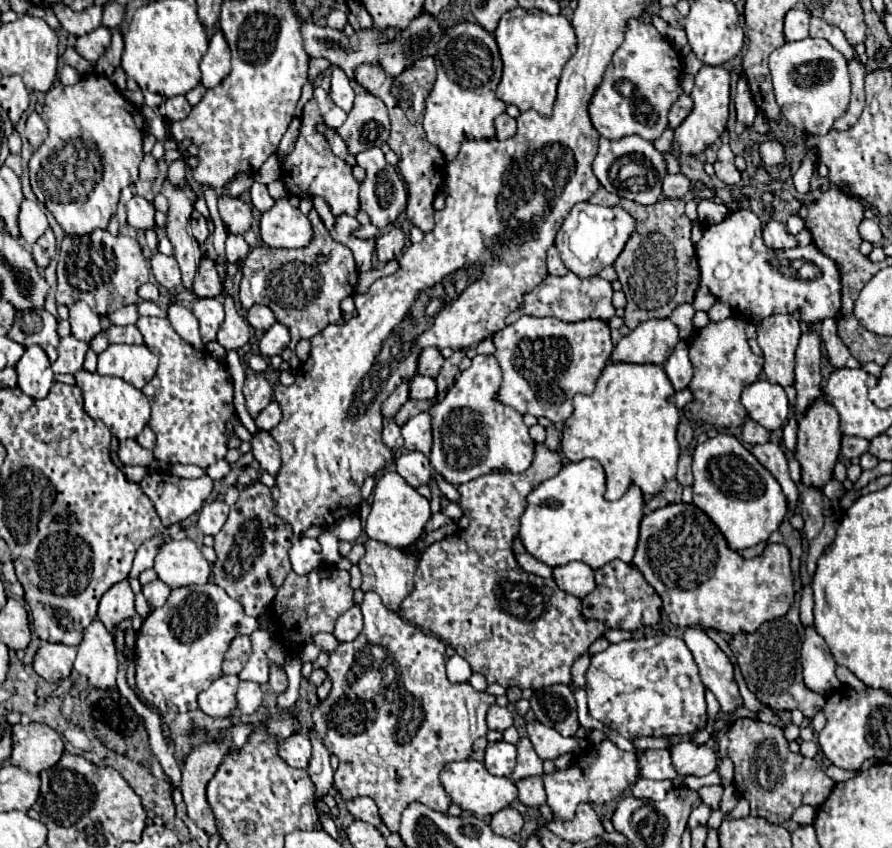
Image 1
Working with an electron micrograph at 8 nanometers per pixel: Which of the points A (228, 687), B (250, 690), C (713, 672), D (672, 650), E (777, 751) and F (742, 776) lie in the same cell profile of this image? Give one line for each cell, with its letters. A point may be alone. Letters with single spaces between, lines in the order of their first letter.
A
B
C
D
E F

